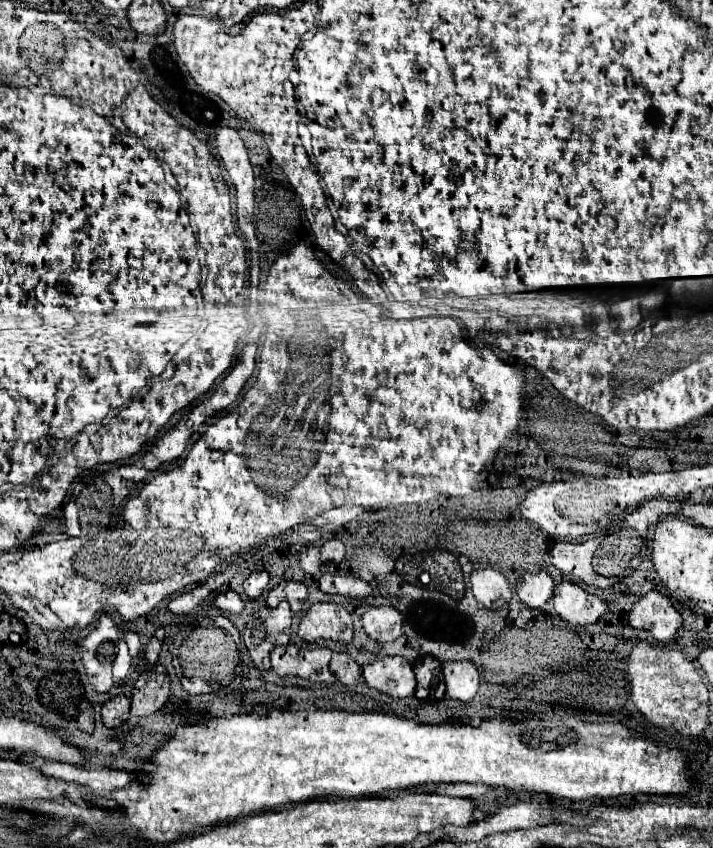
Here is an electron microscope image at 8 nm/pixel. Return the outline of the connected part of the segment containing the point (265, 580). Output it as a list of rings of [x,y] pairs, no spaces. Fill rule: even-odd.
[[[263,570],[263,572],[253,572],[253,574],[245,580],[243,588],[245,588],[245,594],[255,600],[255,598],[259,598],[259,596],[263,594],[263,590],[265,590],[267,584],[269,584],[269,574]]]

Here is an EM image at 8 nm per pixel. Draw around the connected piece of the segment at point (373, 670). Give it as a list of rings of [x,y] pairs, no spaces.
[[[385,656],[363,666],[365,682],[393,698],[409,698],[415,694],[413,666],[403,656]]]

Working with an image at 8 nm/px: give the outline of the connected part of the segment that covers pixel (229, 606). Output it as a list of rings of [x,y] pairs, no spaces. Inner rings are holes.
[[[227,590],[223,594],[219,594],[215,598],[215,606],[221,608],[221,610],[227,610],[227,612],[233,612],[233,614],[239,614],[243,610],[243,600],[237,592],[233,590]]]

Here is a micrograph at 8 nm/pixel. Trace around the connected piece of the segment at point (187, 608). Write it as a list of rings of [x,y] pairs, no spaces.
[[[194,589],[193,592],[187,592],[187,594],[181,594],[177,598],[173,598],[169,602],[169,610],[173,614],[187,614],[191,612],[195,606],[199,606],[199,590]]]

